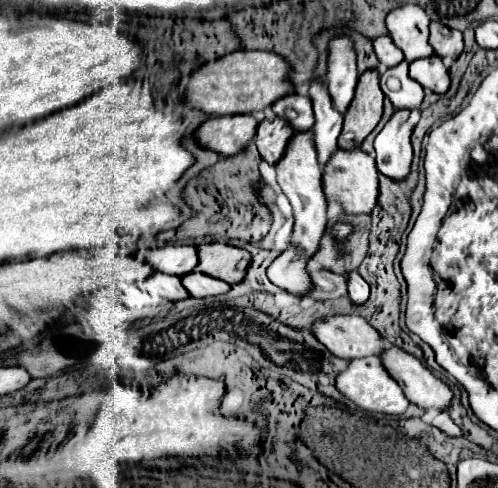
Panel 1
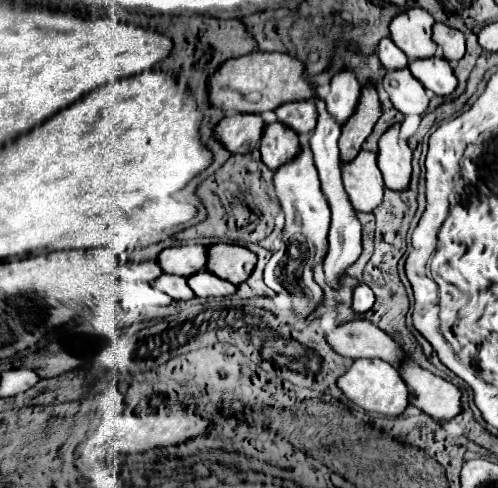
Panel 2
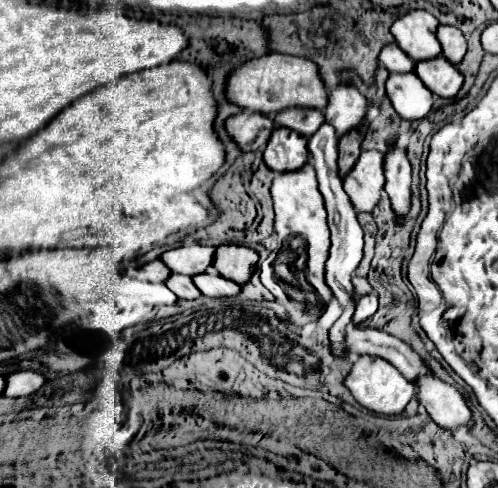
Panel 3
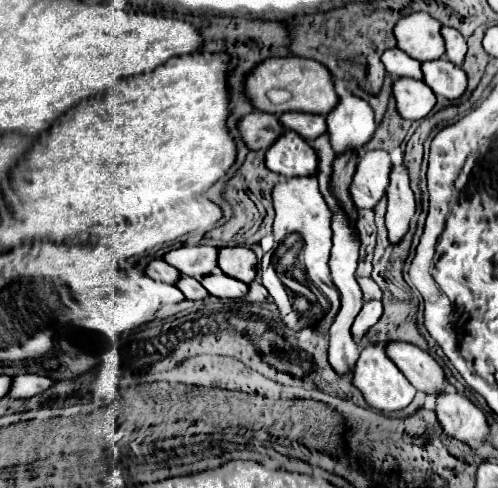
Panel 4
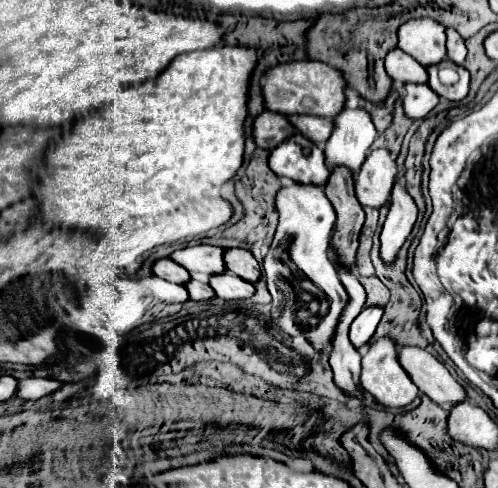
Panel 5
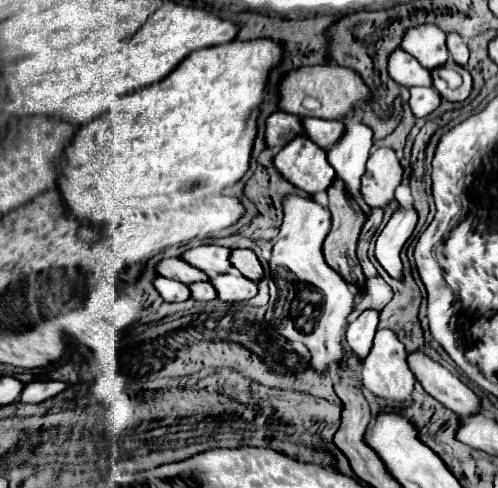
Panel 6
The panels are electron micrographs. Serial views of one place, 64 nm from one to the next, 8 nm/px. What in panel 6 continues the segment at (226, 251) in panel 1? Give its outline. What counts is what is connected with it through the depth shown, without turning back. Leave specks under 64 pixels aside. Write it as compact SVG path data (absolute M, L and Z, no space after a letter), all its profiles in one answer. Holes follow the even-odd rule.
M232 250L230 264L248 280L258 282L262 278L262 266L252 250Z

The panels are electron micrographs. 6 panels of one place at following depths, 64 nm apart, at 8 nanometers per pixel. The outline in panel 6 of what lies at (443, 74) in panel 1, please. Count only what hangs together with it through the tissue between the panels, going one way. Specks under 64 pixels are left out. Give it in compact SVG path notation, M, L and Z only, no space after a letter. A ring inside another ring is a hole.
M456 66L456 70L458 70L460 76L464 78L462 86L456 88L456 90L448 88L448 84L438 76L438 70L432 72L432 80L434 80L434 88L438 90L438 94L440 94L442 98L446 98L446 100L450 100L450 102L464 102L464 100L470 96L470 92L472 92L472 76L470 76L470 72L464 70L462 66Z

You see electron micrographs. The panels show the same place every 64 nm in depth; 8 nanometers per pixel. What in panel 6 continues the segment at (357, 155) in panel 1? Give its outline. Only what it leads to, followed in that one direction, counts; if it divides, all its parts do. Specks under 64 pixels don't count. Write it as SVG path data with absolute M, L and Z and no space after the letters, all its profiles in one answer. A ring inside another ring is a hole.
M378 148L370 154L366 164L366 174L362 176L362 198L372 208L388 206L392 202L394 190L402 182L402 166L400 158L392 148Z

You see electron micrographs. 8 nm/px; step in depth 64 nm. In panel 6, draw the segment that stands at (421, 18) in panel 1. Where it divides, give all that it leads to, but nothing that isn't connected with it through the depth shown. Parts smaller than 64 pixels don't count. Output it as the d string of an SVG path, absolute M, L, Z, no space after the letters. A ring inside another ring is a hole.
M434 24L410 28L404 34L402 50L412 54L426 70L436 70L444 66L450 58L446 48L446 34Z

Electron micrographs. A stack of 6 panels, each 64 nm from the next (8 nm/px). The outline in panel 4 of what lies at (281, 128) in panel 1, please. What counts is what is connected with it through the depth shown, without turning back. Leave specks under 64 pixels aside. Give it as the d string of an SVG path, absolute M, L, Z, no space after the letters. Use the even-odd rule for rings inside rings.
M286 130L266 152L266 166L286 178L318 176L316 150L292 130Z

